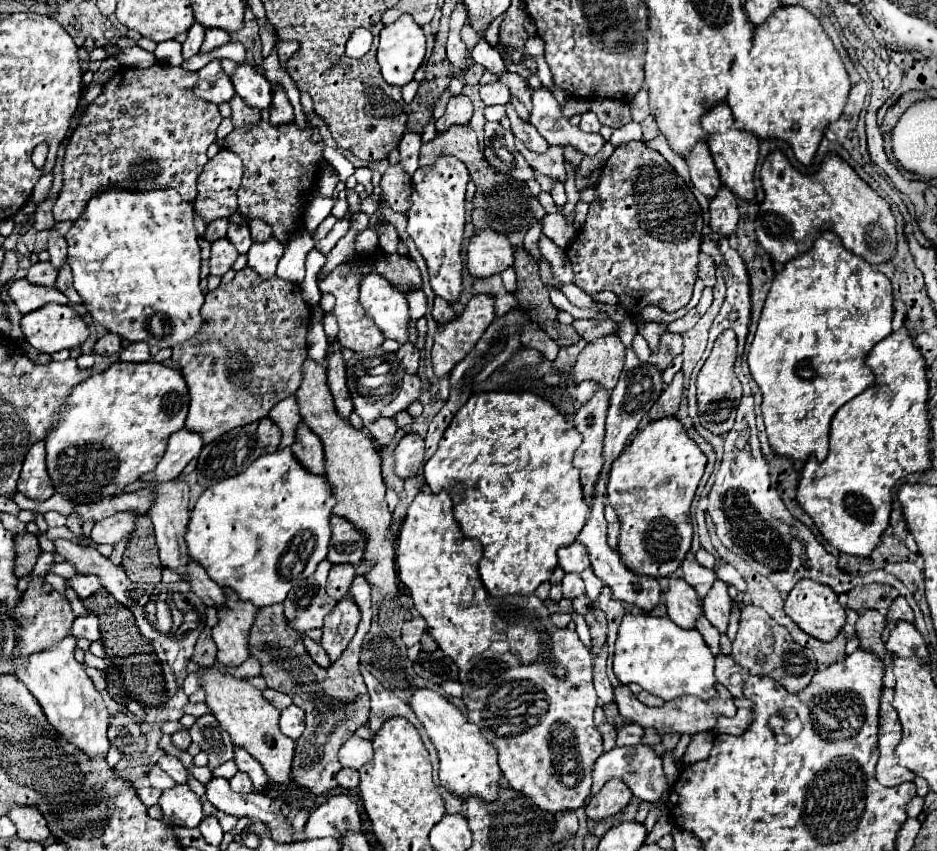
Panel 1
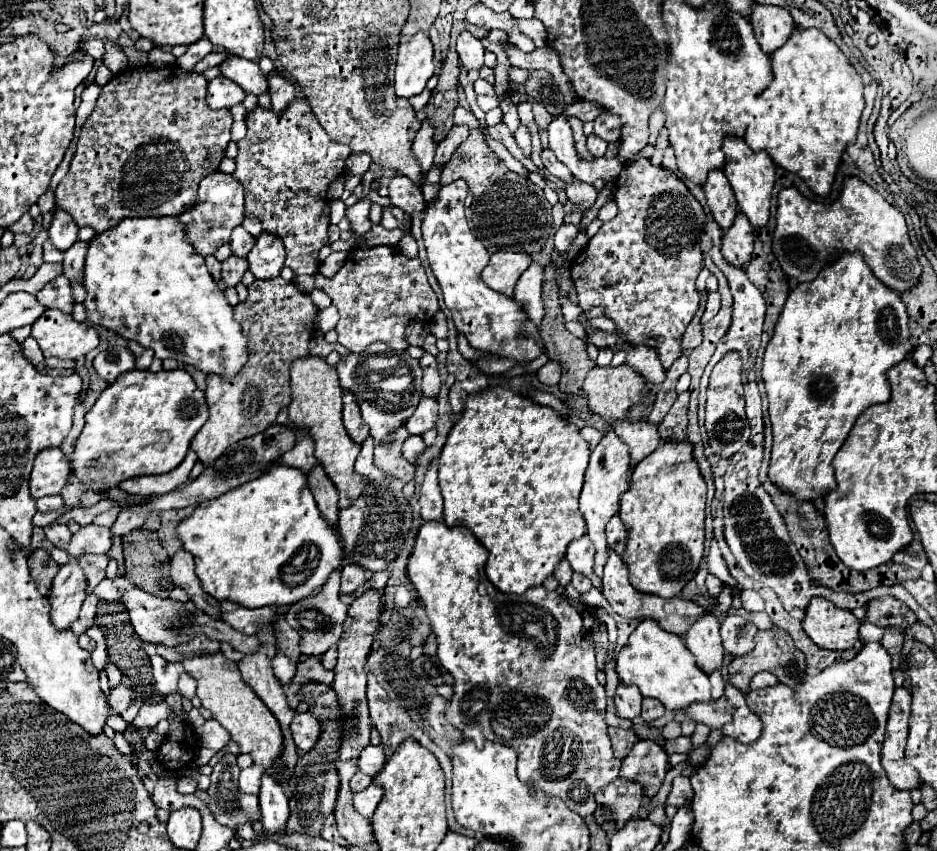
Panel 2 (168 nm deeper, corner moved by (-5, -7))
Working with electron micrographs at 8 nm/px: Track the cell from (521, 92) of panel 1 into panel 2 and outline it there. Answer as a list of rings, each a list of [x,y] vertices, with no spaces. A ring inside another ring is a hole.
[[[532,100],[532,106],[534,106],[534,118],[536,118],[536,124],[540,126],[542,146],[544,146],[544,148],[548,148],[548,134],[546,134],[546,130],[548,130],[548,124],[550,124],[552,116],[548,114],[548,110],[546,110],[540,102],[534,102],[534,100]]]

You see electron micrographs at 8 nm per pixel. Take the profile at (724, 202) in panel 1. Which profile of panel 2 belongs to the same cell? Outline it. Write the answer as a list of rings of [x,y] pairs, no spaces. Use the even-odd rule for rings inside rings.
[[[740,212],[732,228],[726,230],[722,236],[722,254],[732,266],[744,268],[752,258],[752,248],[754,248],[754,228],[748,222],[748,218]]]

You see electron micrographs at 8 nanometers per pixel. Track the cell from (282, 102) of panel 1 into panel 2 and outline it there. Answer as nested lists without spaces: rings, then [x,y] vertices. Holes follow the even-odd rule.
[[[272,70],[268,74],[268,94],[272,98],[272,110],[274,112],[282,112],[290,102],[292,98],[296,96],[296,90],[294,90],[294,82],[290,82],[286,76],[282,76],[280,72]]]

